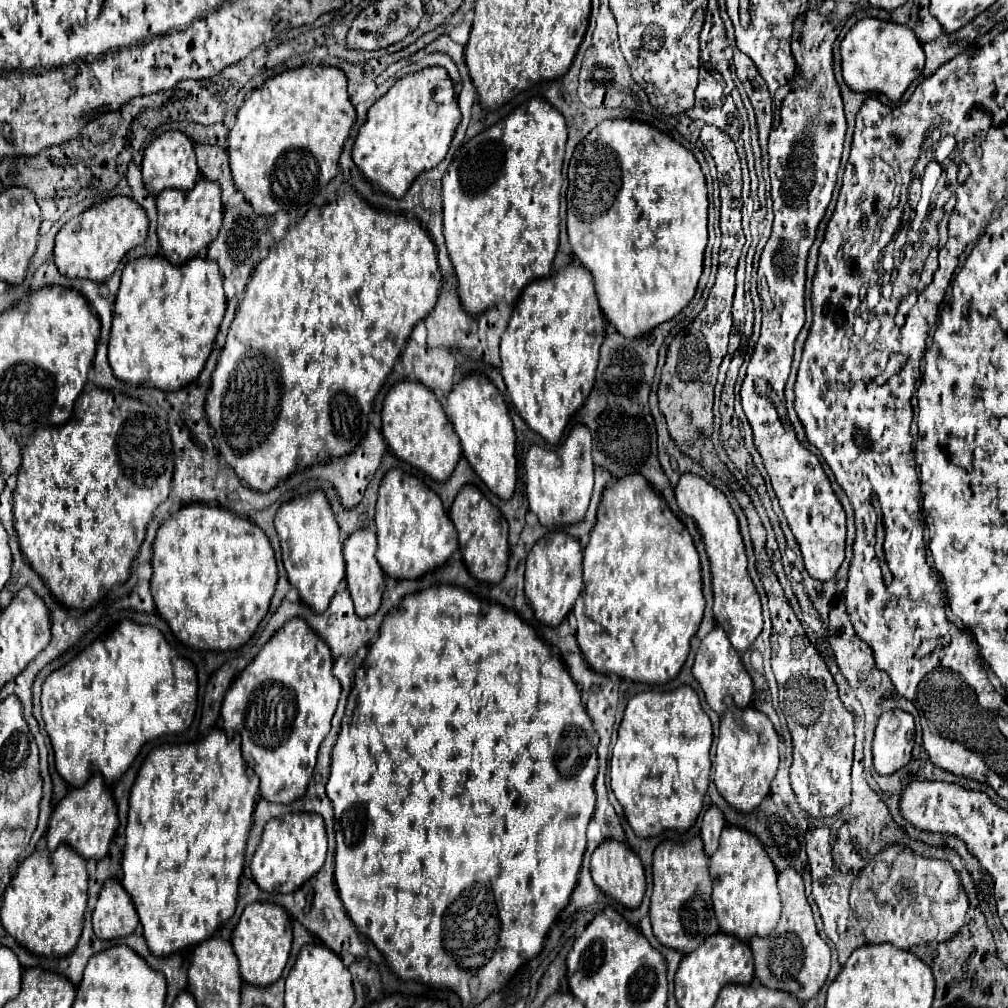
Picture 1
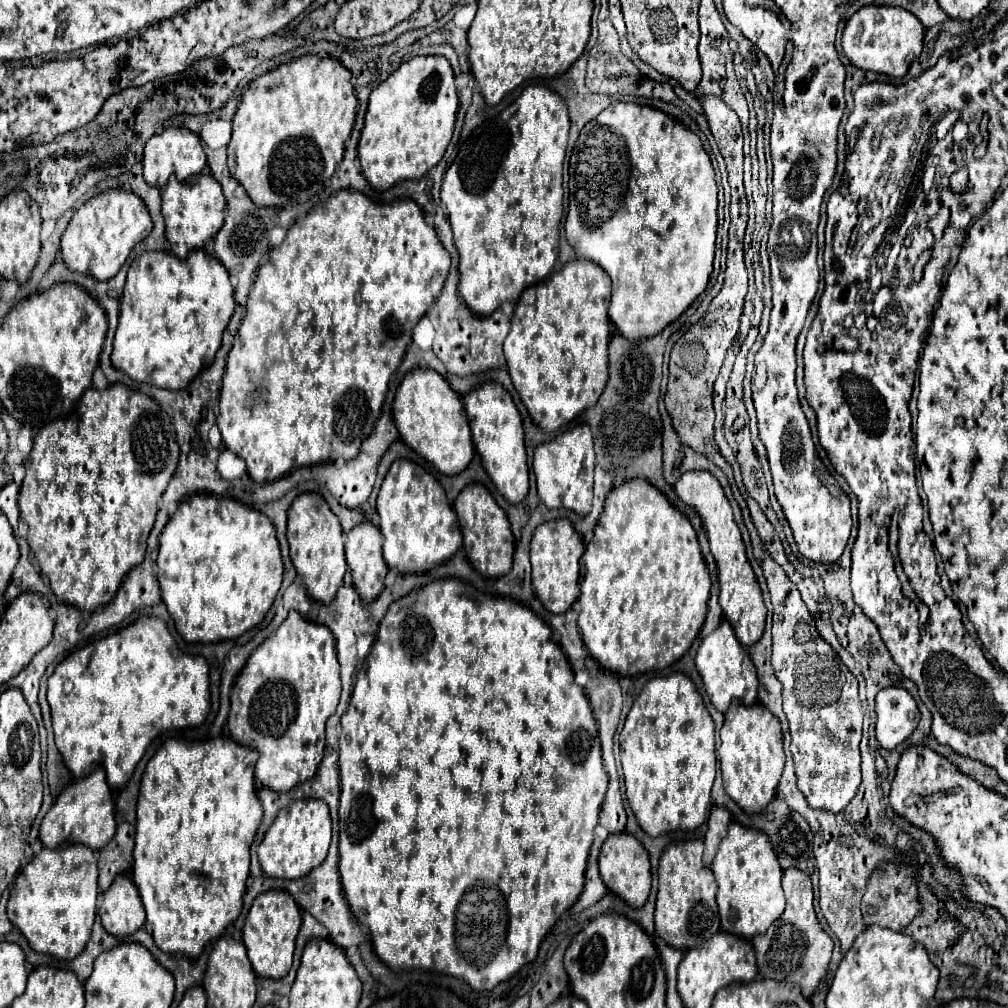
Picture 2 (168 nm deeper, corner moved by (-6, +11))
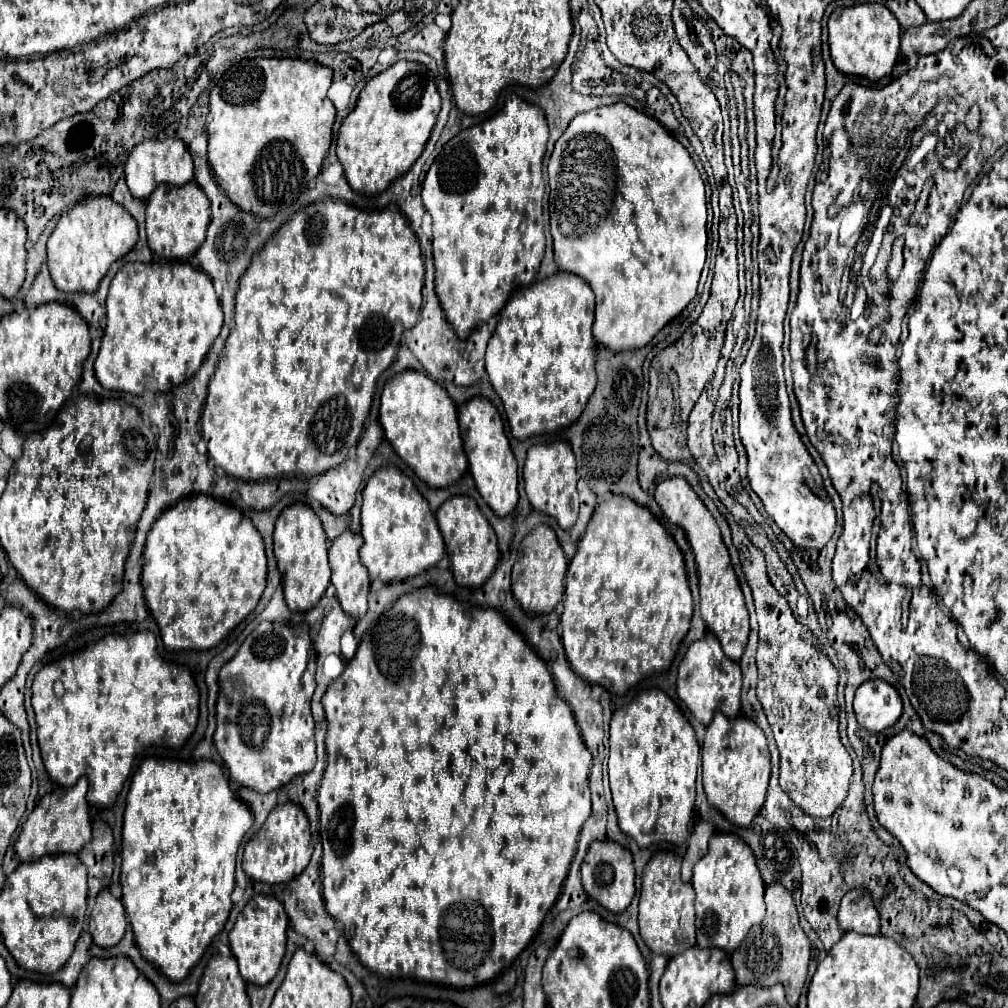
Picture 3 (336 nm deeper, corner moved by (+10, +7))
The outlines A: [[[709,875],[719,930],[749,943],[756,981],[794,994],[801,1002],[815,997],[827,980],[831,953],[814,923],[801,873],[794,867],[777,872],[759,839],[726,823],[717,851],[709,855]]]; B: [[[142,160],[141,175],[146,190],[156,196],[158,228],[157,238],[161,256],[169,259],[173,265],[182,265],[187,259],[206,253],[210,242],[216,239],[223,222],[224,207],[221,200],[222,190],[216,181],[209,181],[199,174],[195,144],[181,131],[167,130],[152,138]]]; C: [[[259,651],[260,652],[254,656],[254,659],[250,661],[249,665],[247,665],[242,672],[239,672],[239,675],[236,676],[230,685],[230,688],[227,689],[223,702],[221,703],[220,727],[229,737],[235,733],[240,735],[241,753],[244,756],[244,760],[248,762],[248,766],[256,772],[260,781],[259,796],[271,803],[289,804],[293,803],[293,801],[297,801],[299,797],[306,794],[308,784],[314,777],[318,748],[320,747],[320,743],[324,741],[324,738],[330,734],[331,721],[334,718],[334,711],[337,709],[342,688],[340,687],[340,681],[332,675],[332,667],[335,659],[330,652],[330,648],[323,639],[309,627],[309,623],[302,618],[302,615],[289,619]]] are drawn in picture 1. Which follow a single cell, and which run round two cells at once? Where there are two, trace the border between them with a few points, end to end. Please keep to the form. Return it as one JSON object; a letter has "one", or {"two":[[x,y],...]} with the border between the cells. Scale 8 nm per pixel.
{"A":{"two":[[779,872],[776,884],[780,914],[777,922],[767,935],[755,935],[747,942]]},"B":{"two":[[200,175],[192,187],[187,189],[165,188],[157,196]]},"C":"one"}

